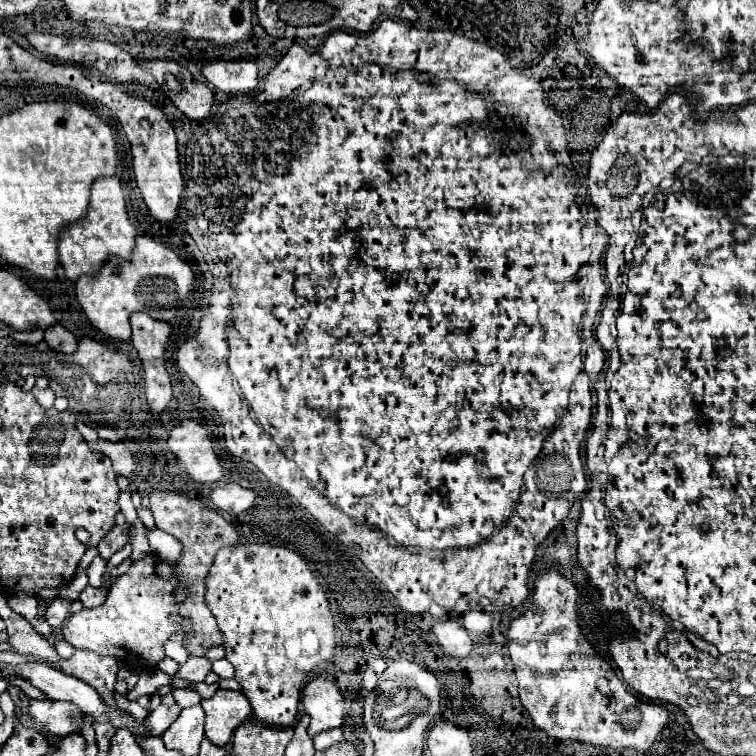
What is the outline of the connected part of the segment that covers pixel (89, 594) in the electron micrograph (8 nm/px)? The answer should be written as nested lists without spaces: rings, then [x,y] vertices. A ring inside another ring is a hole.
[[[87,585],[87,587],[81,591],[79,601],[83,603],[83,607],[93,609],[93,607],[99,607],[99,605],[105,601],[105,597],[107,597],[107,591],[105,591],[105,589],[95,589],[95,587]]]

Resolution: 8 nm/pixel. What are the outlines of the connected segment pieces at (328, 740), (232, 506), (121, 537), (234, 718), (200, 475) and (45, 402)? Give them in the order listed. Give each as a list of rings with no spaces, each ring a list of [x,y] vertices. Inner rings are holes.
[[[333,729],[333,731],[323,731],[321,735],[313,737],[315,741],[315,749],[321,751],[321,749],[329,749],[331,745],[343,741],[343,729]]]
[[[227,483],[223,487],[216,487],[211,493],[211,501],[217,509],[235,515],[251,509],[255,499],[255,493],[239,483]]]
[[[117,513],[115,515],[115,527],[105,535],[105,539],[101,539],[101,543],[97,547],[99,555],[103,559],[111,559],[113,553],[121,551],[127,545],[127,541],[129,541],[129,527],[125,523],[123,513]]]
[[[217,689],[217,693],[203,699],[201,705],[207,715],[205,735],[219,747],[227,747],[235,729],[251,717],[249,699],[245,699],[241,691]]]
[[[185,419],[177,425],[169,435],[169,449],[195,481],[209,485],[223,477],[211,437],[197,421]]]
[[[33,387],[31,393],[33,393],[33,397],[37,399],[37,403],[39,403],[41,407],[45,407],[45,409],[53,407],[53,403],[55,403],[55,395],[53,395],[51,389],[37,389],[37,387]]]

